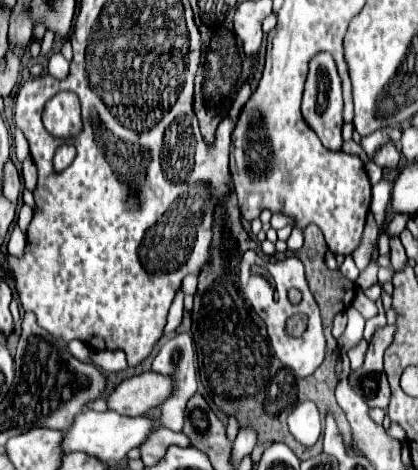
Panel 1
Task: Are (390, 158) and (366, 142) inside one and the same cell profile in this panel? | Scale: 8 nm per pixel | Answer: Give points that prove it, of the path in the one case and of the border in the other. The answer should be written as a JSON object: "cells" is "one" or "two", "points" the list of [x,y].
{"cells":"two","points":[[374,160],[376,151],[382,148],[388,142],[392,141]]}

